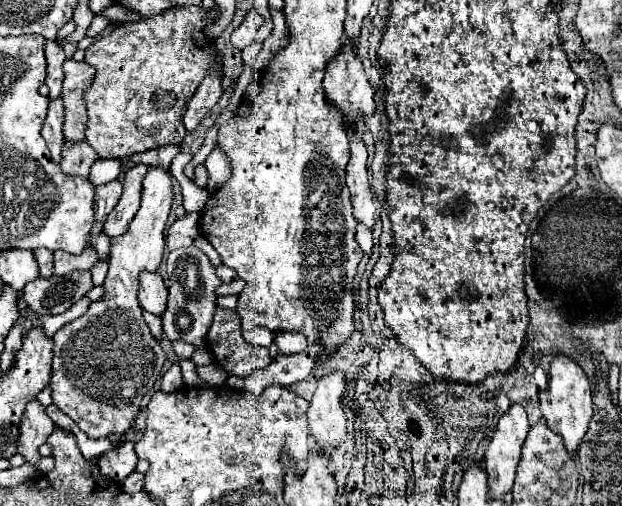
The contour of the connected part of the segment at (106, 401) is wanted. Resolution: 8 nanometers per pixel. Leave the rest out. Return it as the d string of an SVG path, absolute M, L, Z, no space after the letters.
M148 168L140 210L124 236L112 240L110 268L102 284L104 296L86 314L54 334L54 374L50 380L54 404L70 416L88 438L108 438L118 446L134 426L142 398L152 390L166 360L150 334L138 304L140 272L156 272L164 254L164 226L172 206L172 180L166 170Z

